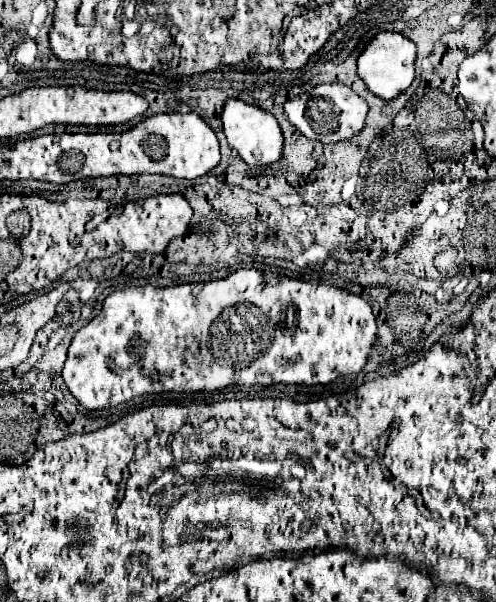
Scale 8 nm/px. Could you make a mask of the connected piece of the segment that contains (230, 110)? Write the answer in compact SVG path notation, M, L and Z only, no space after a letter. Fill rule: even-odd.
M231 98L231 100L227 100L227 104L223 108L221 120L223 120L223 130L227 134L229 146L233 150L237 150L239 156L249 166L271 166L271 164L281 160L285 140L283 140L283 134L281 134L281 126L271 112L267 112L259 106L245 104L243 100L233 100Z

